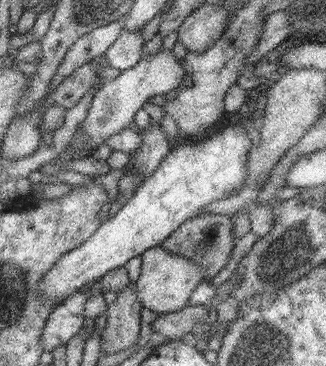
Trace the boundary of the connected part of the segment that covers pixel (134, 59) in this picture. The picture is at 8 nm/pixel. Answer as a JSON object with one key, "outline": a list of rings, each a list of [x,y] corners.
{"outline":[[[142,26],[132,32],[120,31],[120,35],[104,51],[106,66],[123,71],[134,66],[141,59],[142,47],[146,43],[142,39],[141,30]]]}

